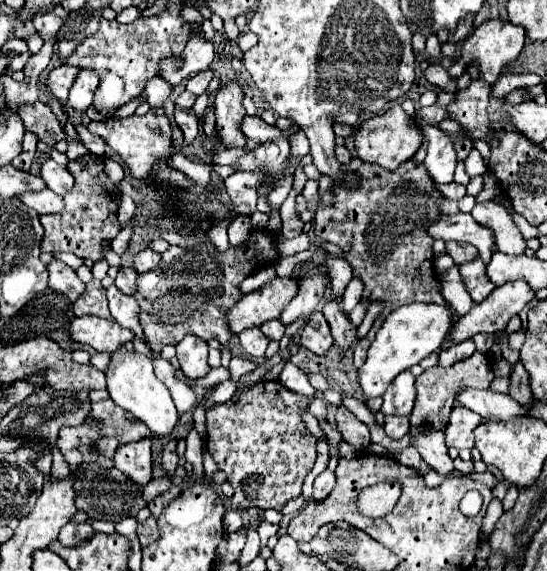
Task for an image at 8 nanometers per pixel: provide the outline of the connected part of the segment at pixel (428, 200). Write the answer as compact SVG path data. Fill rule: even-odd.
M407 161L397 171L389 173L381 165L361 165L361 187L355 191L345 191L335 187L335 205L317 207L315 211L315 235L321 241L339 245L345 261L353 269L353 277L361 279L365 289L361 303L373 305L383 303L383 311L373 321L369 333L381 327L383 319L397 307L409 305L413 301L445 305L451 311L451 325L459 319L457 311L441 295L441 281L433 269L433 239L427 227L441 215L439 203L445 199L443 193L429 181L429 191L419 191L413 187L411 179L413 163Z

